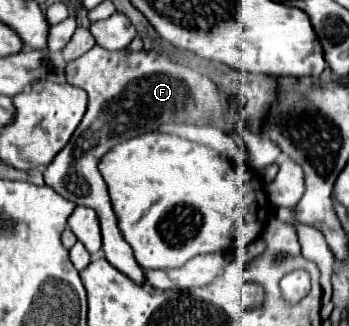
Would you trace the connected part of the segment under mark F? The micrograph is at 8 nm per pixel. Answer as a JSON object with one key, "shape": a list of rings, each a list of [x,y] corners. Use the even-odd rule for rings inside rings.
{"shape":[[[94,46],[84,56],[66,64],[64,78],[68,84],[86,90],[88,110],[70,142],[44,170],[44,180],[66,200],[96,210],[102,226],[102,250],[106,260],[132,282],[142,284],[146,282],[144,270],[138,266],[130,244],[124,240],[118,228],[118,220],[108,196],[108,186],[98,170],[98,162],[112,146],[146,132],[156,132],[162,124],[192,124],[200,118],[204,118],[204,124],[210,124],[226,112],[230,98],[224,92],[220,94],[218,86],[208,76],[204,84],[204,78],[198,72],[192,72],[188,66],[172,62],[168,56],[154,50],[130,52],[124,48],[110,52],[102,46]]]}

